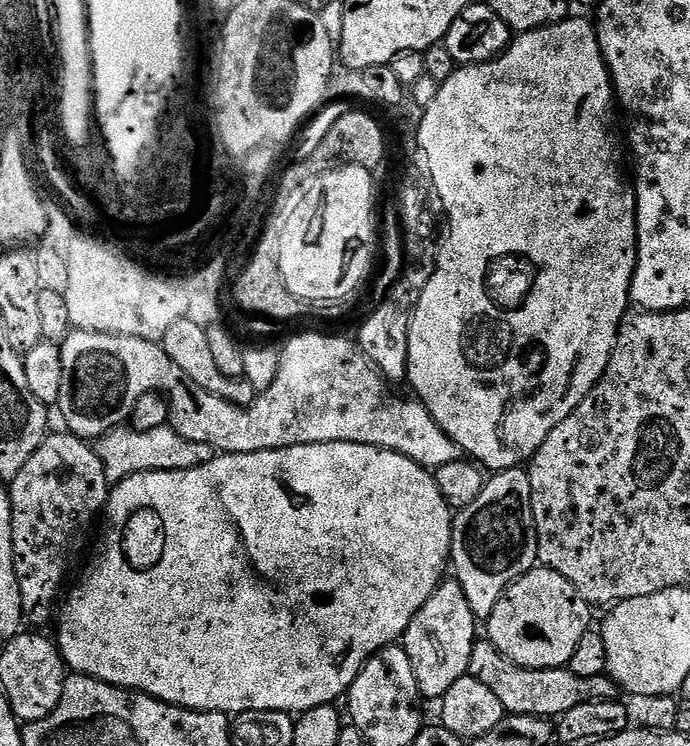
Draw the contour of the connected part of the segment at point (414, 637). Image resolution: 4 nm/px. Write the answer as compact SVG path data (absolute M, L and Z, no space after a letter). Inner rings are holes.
M451 578L441 579L436 588L432 591L432 596L420 607L414 614L408 629L402 637L402 647L412 663L412 669L416 675L416 681L420 687L421 697L436 696L443 698L462 677L469 675L468 663L472 653L472 645L477 643L476 636L476 616L472 613L473 601L468 597L459 579Z

